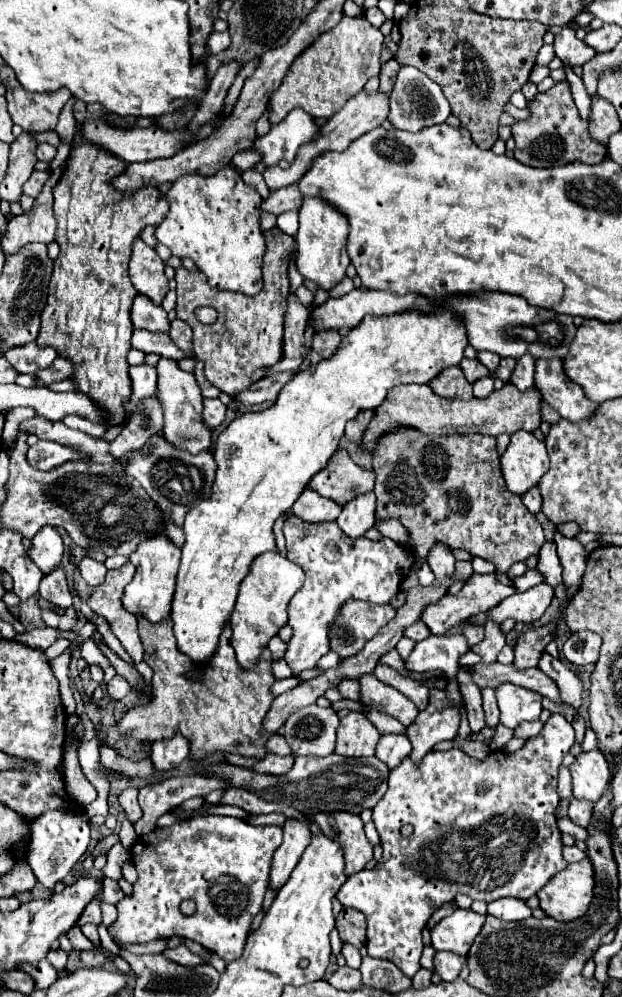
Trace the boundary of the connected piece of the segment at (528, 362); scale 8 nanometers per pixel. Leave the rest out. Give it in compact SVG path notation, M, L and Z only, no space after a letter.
M526 354L524 358L518 358L518 364L512 372L512 384L516 384L522 392L532 388L534 386L534 372L536 372L536 366L534 366L534 358L530 354Z

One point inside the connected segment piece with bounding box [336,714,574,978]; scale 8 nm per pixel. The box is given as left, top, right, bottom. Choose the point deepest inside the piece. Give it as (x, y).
(487, 827)

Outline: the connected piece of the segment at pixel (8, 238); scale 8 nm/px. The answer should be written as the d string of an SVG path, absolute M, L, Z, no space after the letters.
M56 168L50 174L50 180L44 184L40 196L36 198L32 210L14 216L8 222L8 232L4 236L4 254L18 250L28 242L52 242L54 240L54 212L52 212L52 188L62 178L64 168Z

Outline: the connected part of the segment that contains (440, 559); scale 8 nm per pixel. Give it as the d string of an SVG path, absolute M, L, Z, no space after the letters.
M446 544L432 546L432 550L428 552L428 564L430 564L436 580L448 580L448 578L452 578L454 556L450 554L450 550L448 550Z

